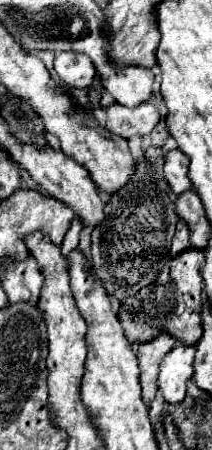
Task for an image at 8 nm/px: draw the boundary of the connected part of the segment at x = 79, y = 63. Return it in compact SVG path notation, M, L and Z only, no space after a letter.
M61 52L55 56L55 72L69 88L85 88L93 82L95 66L87 54Z

